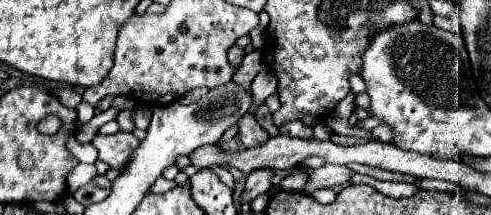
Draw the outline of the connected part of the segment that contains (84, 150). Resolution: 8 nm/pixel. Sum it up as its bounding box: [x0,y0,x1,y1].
[66,142,98,163]

